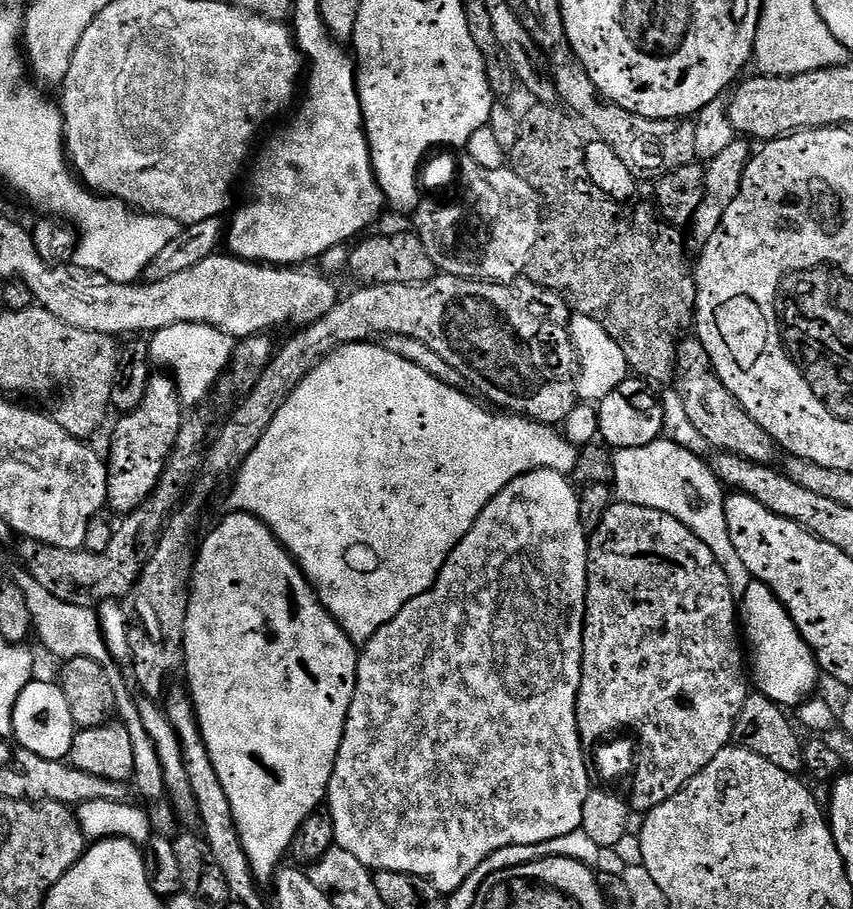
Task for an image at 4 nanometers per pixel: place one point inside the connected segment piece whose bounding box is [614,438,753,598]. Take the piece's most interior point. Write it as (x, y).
(663, 476)

